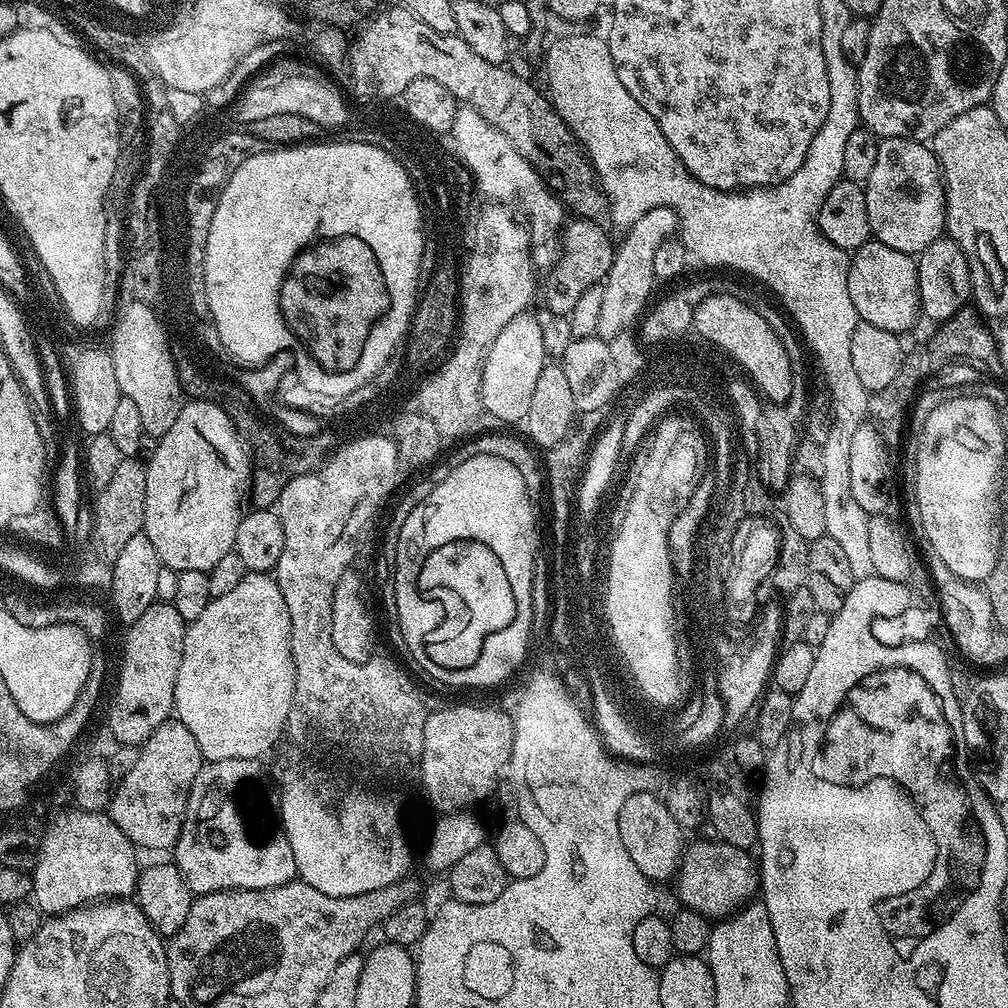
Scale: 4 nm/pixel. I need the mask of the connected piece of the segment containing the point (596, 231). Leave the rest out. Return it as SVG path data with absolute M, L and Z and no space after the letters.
M572 218L563 225L560 240L560 257L556 265L547 269L544 285L542 287L542 298L551 315L562 315L569 317L575 310L578 298L595 284L601 283L607 277L608 271L612 269L614 259L614 247L608 232L603 228L603 223L583 218Z

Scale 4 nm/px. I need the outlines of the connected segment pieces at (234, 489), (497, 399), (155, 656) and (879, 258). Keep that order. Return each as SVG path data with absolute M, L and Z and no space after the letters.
M189 399L178 414L178 422L155 441L156 449L146 460L146 510L144 531L150 538L158 558L165 568L176 572L202 570L209 572L214 562L220 561L236 546L238 522L242 515L240 503L245 502L254 476L254 465L249 449L232 420L224 413L219 403L210 400Z
M532 314L515 316L506 322L506 330L494 338L488 357L482 369L480 387L480 407L496 420L505 420L516 424L525 419L530 410L530 398L534 395L534 386L538 383L538 374L546 366L546 351L543 344L543 326Z
M157 602L152 604L134 623L127 625L124 636L124 661L119 661L118 671L122 674L120 696L114 698L112 712L112 728L117 736L117 745L141 745L151 732L158 730L162 722L173 715L176 699L174 686L178 682L178 666L182 662L184 649L184 629L186 621L178 610L174 610L171 602Z
M875 238L867 240L862 247L851 253L848 266L848 289L850 302L854 302L857 317L865 324L873 324L882 330L890 330L897 334L904 331L921 315L920 306L920 275L916 269L917 261L902 250L894 250Z

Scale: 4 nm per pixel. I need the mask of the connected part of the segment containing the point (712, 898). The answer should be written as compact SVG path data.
M719 839L700 840L683 849L682 859L678 865L678 881L680 880L680 896L684 902L690 901L691 907L703 916L709 918L727 918L737 911L741 906L747 905L757 895L761 887L760 869L751 851L735 848L721 842Z

